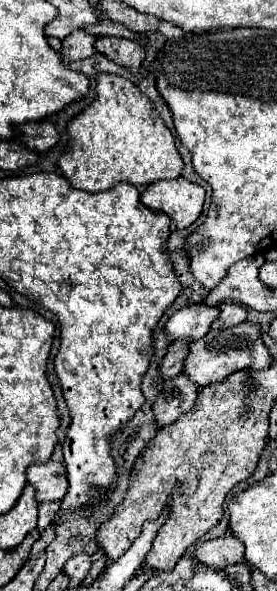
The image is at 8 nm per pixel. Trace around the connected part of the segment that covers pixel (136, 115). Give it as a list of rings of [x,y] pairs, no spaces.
[[[109,73],[97,75],[97,99],[91,103],[91,107],[87,107],[69,123],[69,135],[71,143],[59,159],[59,169],[63,171],[71,187],[81,191],[99,193],[111,189],[115,183],[121,181],[131,183],[135,187],[147,187],[161,179],[177,179],[183,169],[183,159],[175,147],[175,137],[155,113],[153,103],[131,81],[123,77],[115,77]]]

